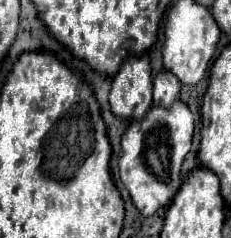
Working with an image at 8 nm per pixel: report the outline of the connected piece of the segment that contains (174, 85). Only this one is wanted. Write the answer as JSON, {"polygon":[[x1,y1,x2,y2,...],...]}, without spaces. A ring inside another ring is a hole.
{"polygon":[[160,71,154,77,154,105,170,107,180,95,180,81,168,71]]}

